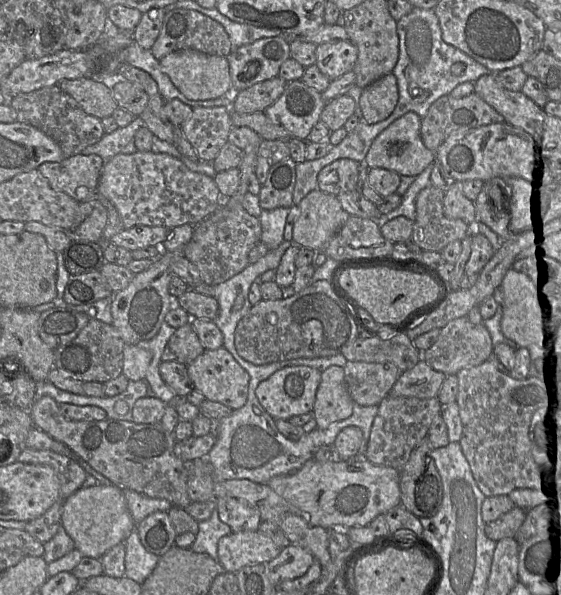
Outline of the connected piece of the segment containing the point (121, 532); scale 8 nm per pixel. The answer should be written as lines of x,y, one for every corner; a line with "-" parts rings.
114,484
83,487
68,497
63,504
61,522
83,557
96,559
100,559
114,546
124,543
136,528
123,489

